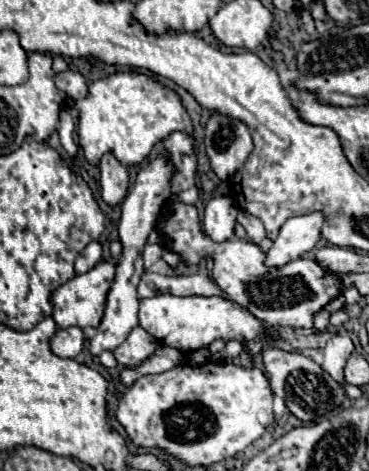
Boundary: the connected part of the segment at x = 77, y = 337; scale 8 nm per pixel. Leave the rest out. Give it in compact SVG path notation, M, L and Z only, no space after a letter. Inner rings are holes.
M67 327L67 329L57 329L57 333L49 341L51 351L57 357L63 359L73 359L81 353L83 349L83 331L79 327Z

